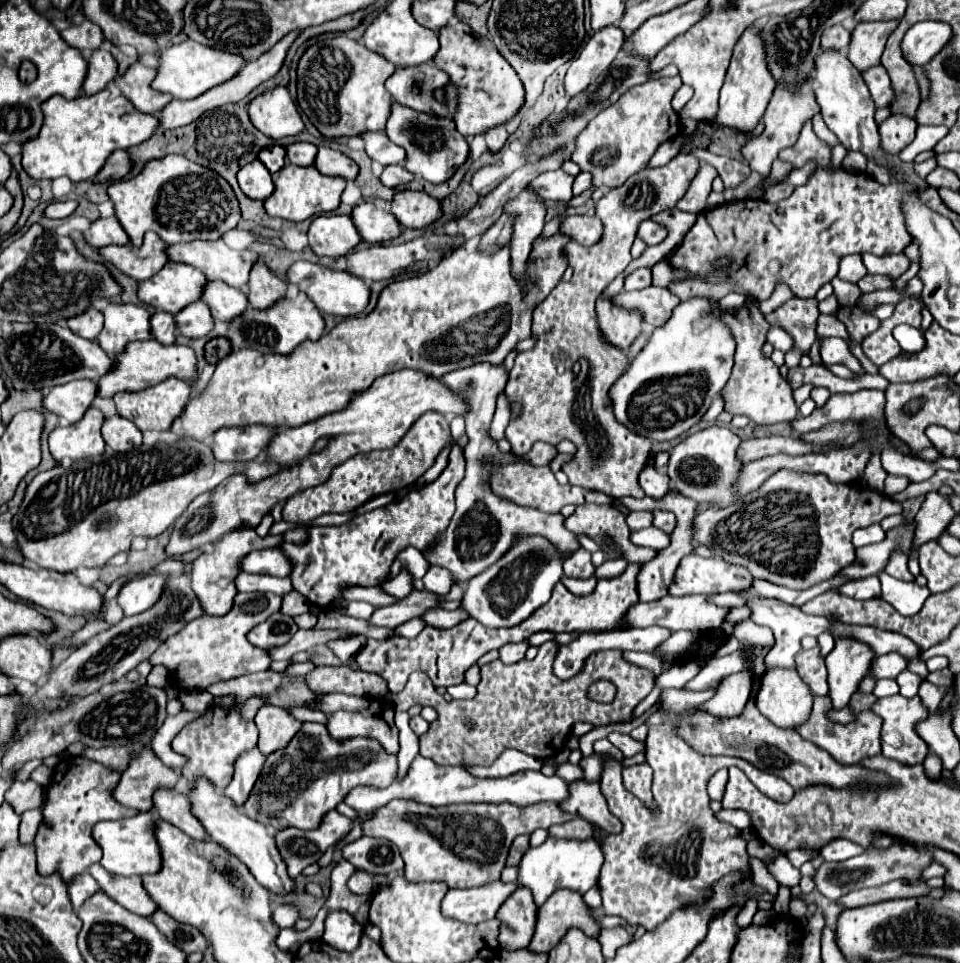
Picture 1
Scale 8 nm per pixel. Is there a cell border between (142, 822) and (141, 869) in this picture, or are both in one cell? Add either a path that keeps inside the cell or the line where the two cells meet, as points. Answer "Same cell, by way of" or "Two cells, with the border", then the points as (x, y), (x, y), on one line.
Same cell, by way of (137, 846)

